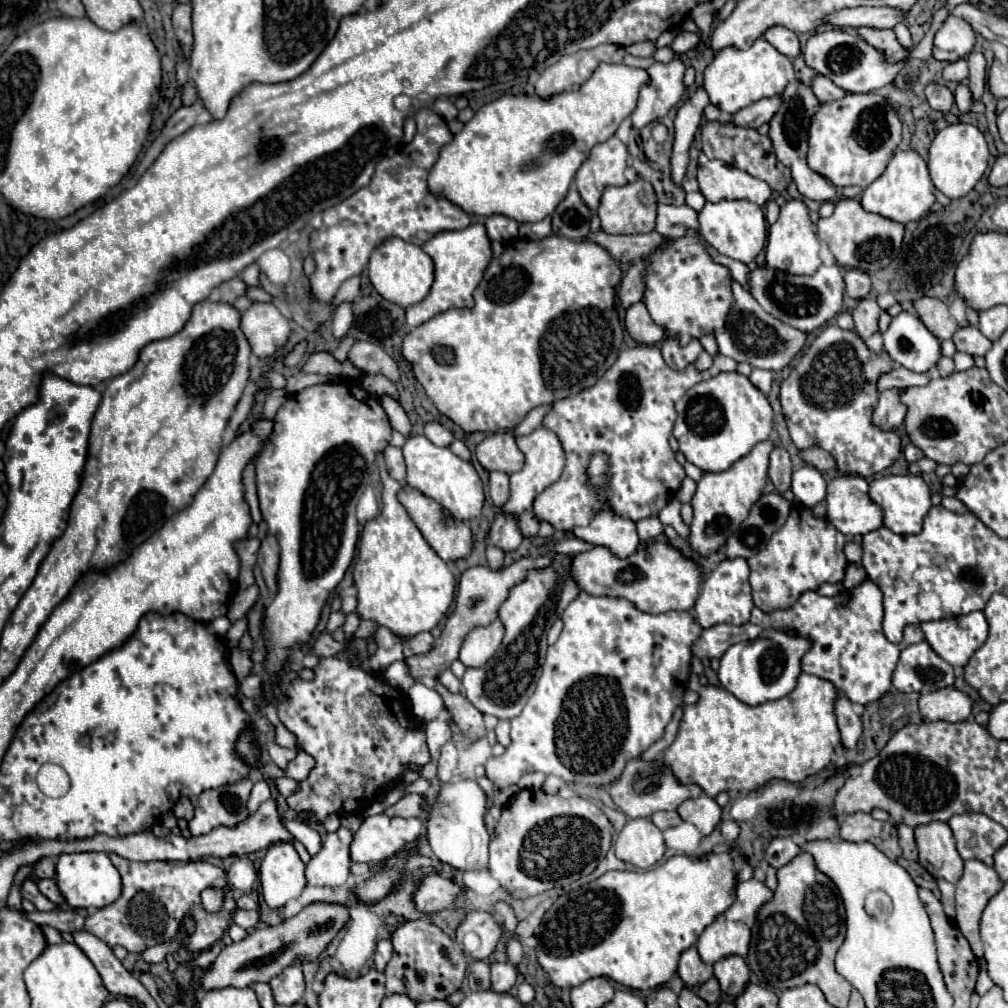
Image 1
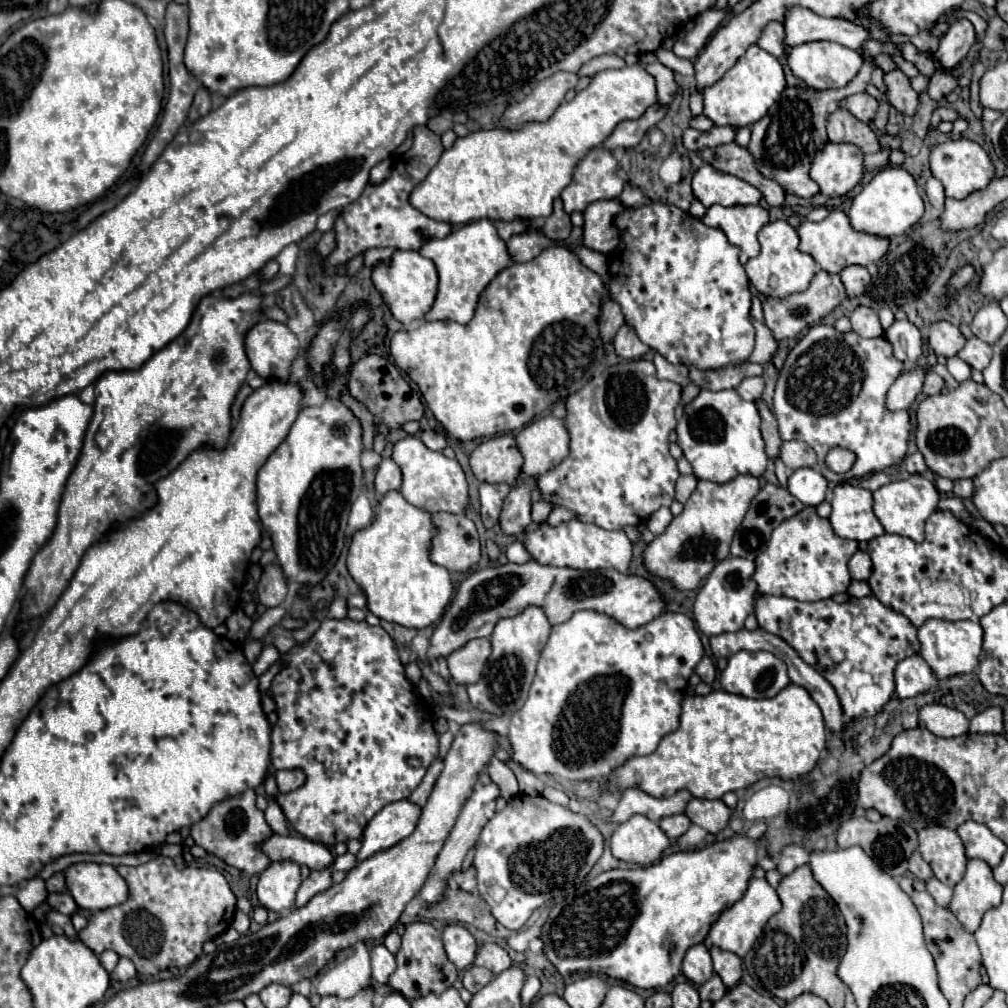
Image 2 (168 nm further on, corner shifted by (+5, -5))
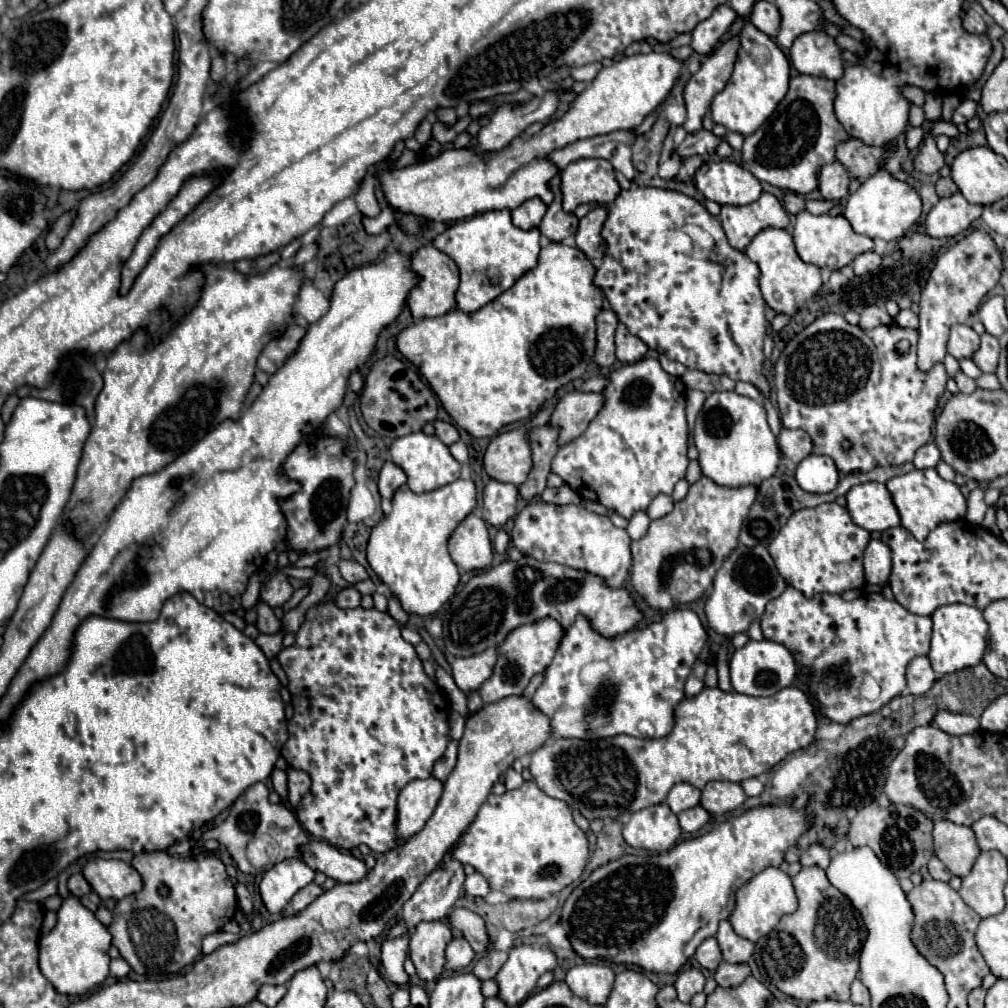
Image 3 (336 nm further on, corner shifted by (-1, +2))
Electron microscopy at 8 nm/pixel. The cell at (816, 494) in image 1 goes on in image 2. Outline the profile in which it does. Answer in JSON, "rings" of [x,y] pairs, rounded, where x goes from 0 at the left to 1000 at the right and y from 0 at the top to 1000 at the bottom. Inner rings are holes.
{"rings":[[[792,465],[782,473],[782,487],[798,501],[813,501],[819,495],[821,477],[812,465]]]}

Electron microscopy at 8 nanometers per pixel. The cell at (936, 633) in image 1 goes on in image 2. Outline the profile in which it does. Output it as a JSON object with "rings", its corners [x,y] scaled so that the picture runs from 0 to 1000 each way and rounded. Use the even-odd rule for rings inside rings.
{"rings":[[[923,614],[911,624],[913,634],[913,650],[919,654],[919,658],[927,664],[931,674],[952,670],[952,668],[964,668],[970,662],[970,650],[974,646],[974,622],[968,616],[935,616],[935,614]]]}

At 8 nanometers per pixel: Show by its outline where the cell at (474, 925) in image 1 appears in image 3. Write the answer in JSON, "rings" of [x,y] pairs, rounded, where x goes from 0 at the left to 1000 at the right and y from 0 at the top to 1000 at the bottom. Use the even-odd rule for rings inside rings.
{"rings":[[[450,931],[444,937],[440,960],[442,962],[458,962],[458,960],[462,960],[468,954],[468,950],[470,950],[468,938],[460,931]]]}

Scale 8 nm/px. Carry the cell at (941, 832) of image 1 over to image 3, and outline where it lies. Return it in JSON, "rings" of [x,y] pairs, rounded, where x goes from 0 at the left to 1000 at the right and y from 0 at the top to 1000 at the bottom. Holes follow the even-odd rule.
{"rings":[[[942,813],[927,815],[927,845],[944,865],[944,869],[960,869],[972,841],[964,821],[950,819]]]}

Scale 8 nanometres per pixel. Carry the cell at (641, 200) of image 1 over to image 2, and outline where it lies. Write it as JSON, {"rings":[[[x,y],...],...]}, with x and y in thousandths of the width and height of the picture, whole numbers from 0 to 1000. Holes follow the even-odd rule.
{"rings":[[[615,197],[589,199],[579,209],[579,243],[603,253],[613,245],[613,225],[609,225],[609,213],[617,209]]]}

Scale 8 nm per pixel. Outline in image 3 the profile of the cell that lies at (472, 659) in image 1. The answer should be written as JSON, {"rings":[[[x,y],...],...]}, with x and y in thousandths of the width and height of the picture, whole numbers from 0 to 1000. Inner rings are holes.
{"rings":[[[484,643],[472,651],[464,653],[452,653],[448,659],[448,671],[452,681],[464,688],[468,685],[474,685],[484,671],[488,671],[488,663],[492,659],[492,643]]]}

